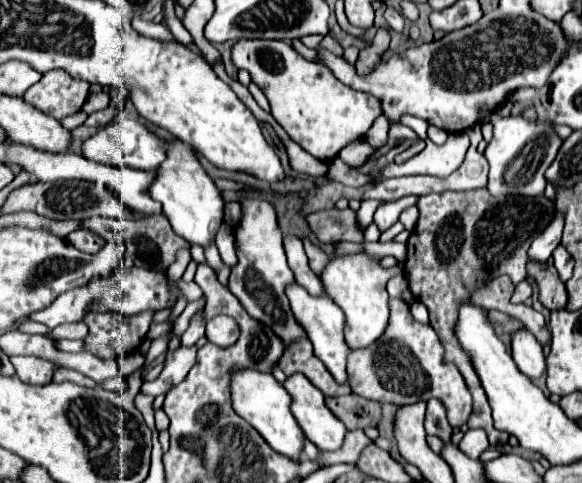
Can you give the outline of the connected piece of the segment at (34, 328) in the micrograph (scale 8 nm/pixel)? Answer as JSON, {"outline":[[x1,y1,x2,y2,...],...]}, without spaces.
{"outline":[[26,320,22,326,20,326,22,332,28,332,28,334,42,334,42,336,50,336,50,328,44,328,44,324,38,324,38,322,32,322,32,320]]}

